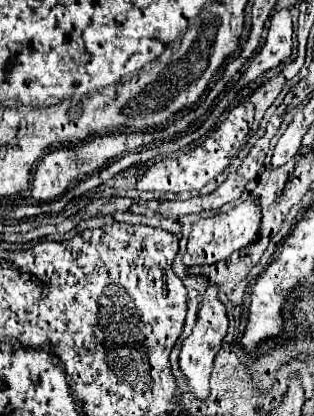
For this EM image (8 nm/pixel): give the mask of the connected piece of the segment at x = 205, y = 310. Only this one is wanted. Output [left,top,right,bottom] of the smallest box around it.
[180,284,228,400]

